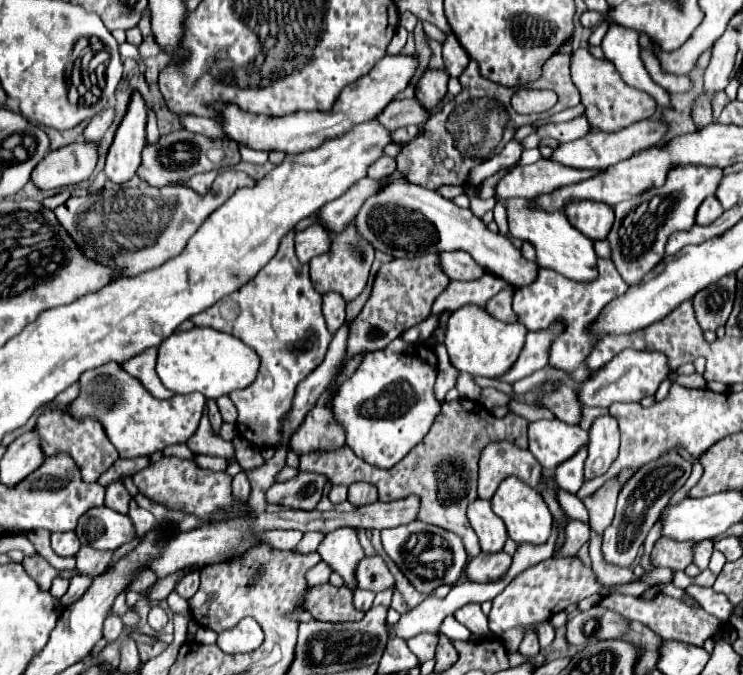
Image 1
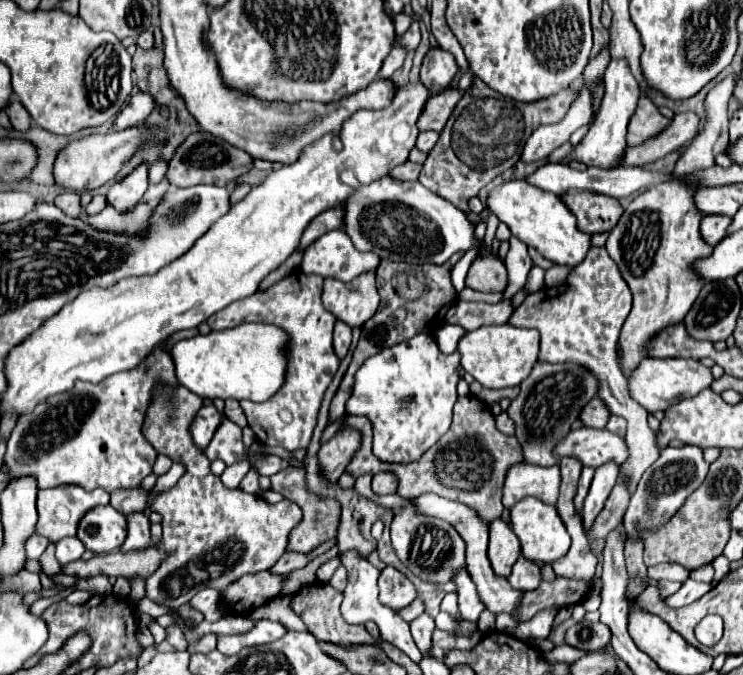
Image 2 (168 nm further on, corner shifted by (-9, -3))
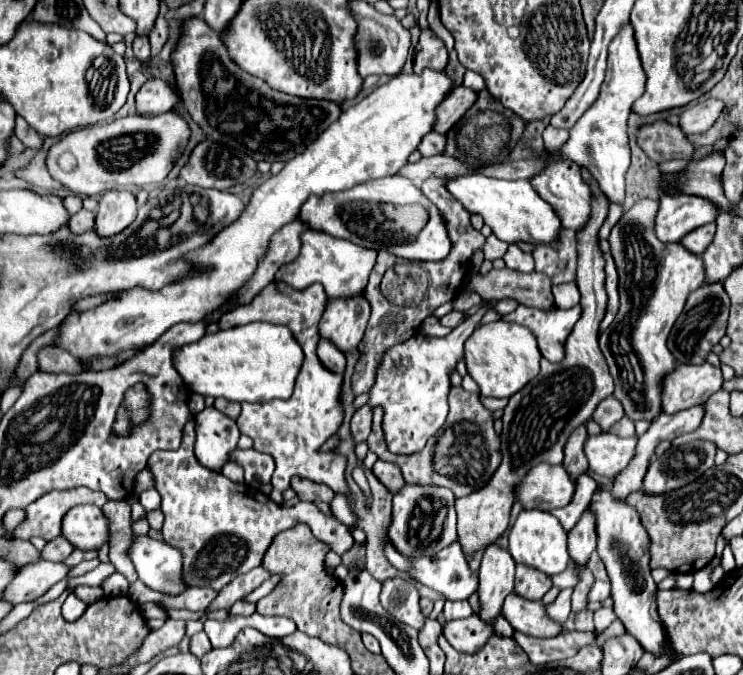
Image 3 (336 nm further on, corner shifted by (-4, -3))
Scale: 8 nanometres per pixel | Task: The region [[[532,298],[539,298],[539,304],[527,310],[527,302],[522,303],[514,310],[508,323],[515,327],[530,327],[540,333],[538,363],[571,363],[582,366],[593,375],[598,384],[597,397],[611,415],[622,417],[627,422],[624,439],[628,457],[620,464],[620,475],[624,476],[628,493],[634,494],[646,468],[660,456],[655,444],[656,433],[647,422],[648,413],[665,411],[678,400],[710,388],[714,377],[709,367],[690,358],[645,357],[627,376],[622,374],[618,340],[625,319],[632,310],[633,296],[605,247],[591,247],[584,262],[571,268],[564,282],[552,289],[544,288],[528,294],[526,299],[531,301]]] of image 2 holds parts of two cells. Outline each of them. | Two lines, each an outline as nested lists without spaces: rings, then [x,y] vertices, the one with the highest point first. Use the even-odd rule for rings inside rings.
[[[591,247],[587,253],[584,262],[571,268],[571,272],[564,282],[552,289],[541,289],[538,292],[528,294],[527,301],[532,298],[539,298],[539,304],[535,308],[525,308],[527,302],[522,303],[514,310],[509,324],[515,327],[530,327],[540,333],[540,349],[538,353],[538,363],[549,364],[566,364],[582,366],[582,369],[588,370],[598,384],[597,397],[604,402],[606,409],[609,409],[611,415],[622,417],[627,422],[624,439],[626,442],[627,459],[620,464],[620,475],[624,476],[624,483],[630,495],[634,494],[637,483],[640,482],[641,476],[645,473],[648,466],[660,456],[660,450],[655,444],[656,434],[647,422],[648,412],[639,404],[629,397],[627,387],[627,376],[622,374],[618,361],[618,340],[620,332],[624,326],[625,319],[633,306],[633,296],[631,289],[624,278],[621,276],[619,267],[611,259],[605,247]]]
[[[642,358],[627,375],[629,397],[638,402],[648,413],[665,411],[682,398],[694,396],[705,388],[710,388],[714,381],[710,369],[699,360],[690,358]]]

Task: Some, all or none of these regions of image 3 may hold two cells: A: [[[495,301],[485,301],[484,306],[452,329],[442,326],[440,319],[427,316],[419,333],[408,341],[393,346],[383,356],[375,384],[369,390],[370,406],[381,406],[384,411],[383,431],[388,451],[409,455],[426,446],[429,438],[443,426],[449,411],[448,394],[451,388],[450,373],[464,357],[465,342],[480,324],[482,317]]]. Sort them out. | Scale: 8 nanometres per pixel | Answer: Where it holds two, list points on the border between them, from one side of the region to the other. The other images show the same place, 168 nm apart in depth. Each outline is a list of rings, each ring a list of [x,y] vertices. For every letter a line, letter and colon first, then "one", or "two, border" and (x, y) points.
A: two, border (454, 329), (442, 337), (419, 333)

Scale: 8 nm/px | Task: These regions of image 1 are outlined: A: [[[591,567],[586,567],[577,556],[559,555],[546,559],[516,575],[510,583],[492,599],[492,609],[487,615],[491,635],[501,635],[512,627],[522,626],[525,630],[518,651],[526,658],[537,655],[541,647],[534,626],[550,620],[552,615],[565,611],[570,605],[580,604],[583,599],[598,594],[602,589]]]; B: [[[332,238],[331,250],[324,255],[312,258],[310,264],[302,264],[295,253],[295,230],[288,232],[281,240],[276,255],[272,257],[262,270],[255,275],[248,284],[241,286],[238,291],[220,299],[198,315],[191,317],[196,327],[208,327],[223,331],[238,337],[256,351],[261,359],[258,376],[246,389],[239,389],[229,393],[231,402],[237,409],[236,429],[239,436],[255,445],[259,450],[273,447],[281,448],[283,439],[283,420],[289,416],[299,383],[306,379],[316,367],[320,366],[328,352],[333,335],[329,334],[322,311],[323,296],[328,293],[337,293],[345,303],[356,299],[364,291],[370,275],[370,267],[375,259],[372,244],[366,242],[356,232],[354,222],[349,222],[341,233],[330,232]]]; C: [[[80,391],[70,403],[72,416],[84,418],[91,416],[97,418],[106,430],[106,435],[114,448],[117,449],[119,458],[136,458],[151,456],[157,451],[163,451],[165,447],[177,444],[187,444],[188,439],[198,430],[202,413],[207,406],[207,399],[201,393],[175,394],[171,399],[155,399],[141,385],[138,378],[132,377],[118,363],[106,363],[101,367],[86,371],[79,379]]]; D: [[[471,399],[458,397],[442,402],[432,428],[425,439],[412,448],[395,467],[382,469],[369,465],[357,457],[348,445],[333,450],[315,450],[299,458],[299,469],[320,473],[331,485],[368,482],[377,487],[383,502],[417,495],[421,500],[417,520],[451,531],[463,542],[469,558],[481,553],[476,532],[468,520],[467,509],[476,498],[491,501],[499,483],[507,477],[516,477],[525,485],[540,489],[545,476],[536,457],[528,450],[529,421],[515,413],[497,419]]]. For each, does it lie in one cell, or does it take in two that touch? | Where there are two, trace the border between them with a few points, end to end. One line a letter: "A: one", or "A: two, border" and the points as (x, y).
A: one
B: two, border (308, 265), (311, 285), (322, 296)
C: one
D: two, border (527, 450), (508, 440), (490, 442), (479, 454), (478, 477), (476, 480), (478, 497)

